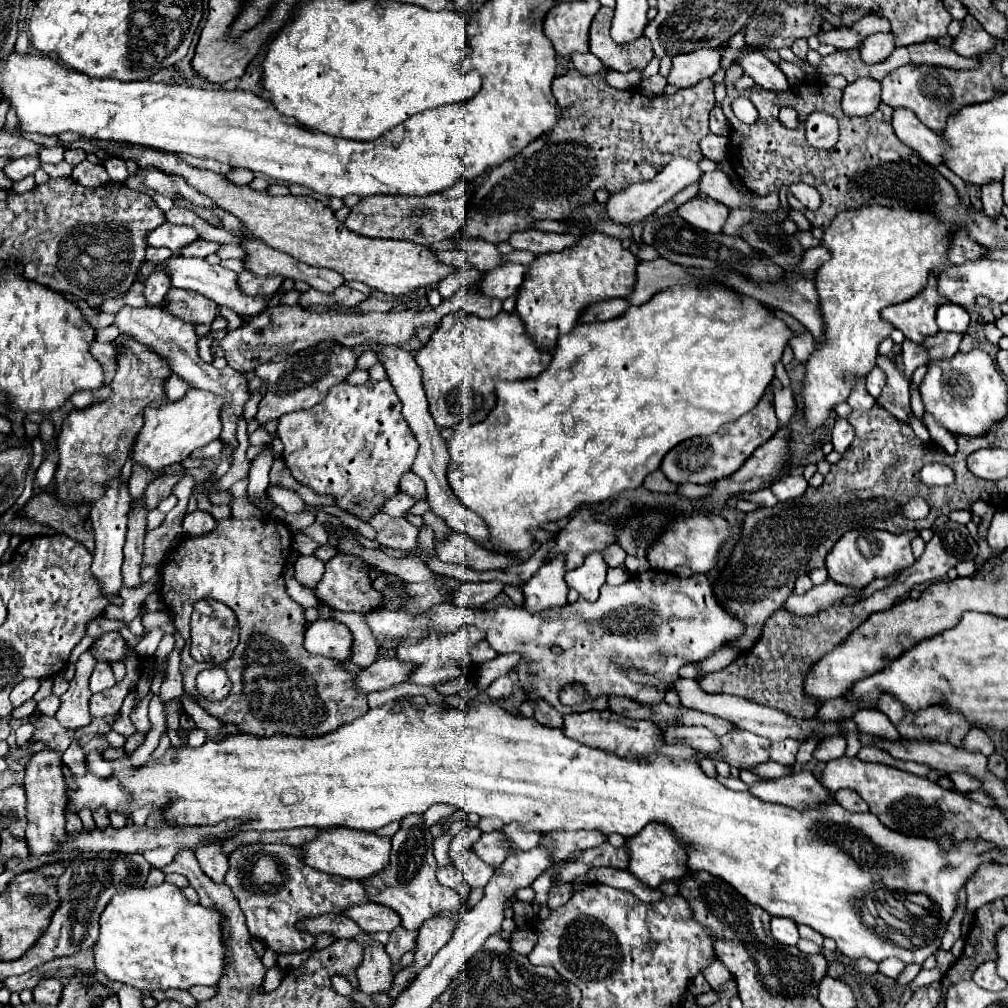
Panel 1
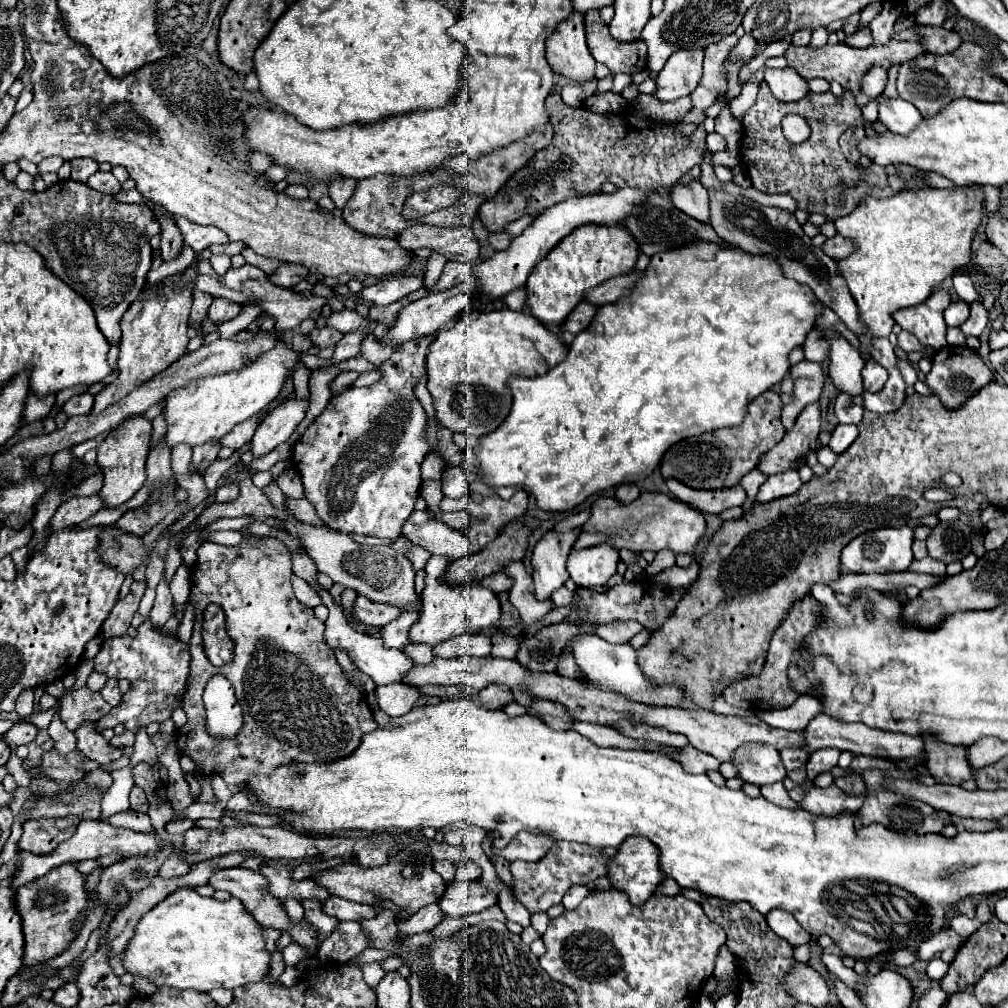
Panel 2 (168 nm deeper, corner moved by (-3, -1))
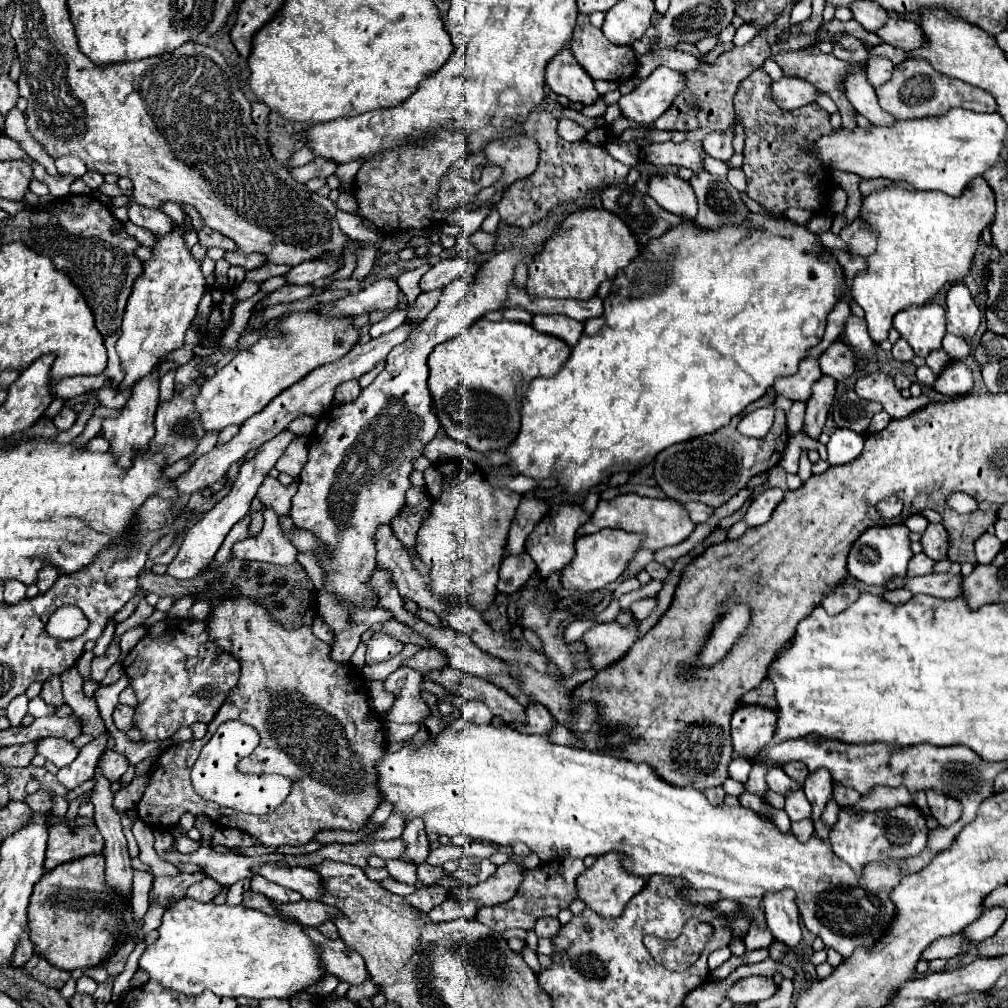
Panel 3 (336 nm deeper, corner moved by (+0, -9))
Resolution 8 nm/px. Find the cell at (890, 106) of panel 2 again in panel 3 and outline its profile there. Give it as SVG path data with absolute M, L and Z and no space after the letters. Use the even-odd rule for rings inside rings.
M858 72L858 76L850 76L850 80L846 80L846 96L850 96L850 102L854 104L858 114L866 116L872 124L878 124L878 126L898 124L898 118L886 112L878 104L876 92L874 88L870 88L864 72Z

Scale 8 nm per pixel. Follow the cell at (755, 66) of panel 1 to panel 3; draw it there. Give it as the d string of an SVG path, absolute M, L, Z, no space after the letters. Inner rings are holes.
M782 76L780 80L772 82L772 98L782 110L794 110L794 108L802 108L814 102L816 92L818 90L802 78Z

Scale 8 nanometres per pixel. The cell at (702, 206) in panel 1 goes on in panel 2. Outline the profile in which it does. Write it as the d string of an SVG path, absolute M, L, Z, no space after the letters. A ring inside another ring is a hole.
M693 180L689 184L673 184L673 188L669 190L671 202L685 212L687 216L699 220L699 222L707 222L709 220L709 196L705 186L699 180Z

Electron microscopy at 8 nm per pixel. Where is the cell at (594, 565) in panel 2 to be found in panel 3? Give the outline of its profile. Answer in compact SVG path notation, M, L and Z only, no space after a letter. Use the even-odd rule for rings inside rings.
M604 528L602 532L578 538L576 540L576 556L561 572L562 586L566 590L580 590L580 592L594 592L594 590L606 588L608 584L616 582L624 574L626 564L638 550L640 540L642 540L642 536L622 532L618 528Z

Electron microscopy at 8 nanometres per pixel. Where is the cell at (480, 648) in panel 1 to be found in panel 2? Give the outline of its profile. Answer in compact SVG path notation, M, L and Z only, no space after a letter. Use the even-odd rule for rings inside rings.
M487 634L453 636L453 640L445 640L445 644L437 644L437 648L433 648L435 658L489 656L489 652L491 652L491 640Z

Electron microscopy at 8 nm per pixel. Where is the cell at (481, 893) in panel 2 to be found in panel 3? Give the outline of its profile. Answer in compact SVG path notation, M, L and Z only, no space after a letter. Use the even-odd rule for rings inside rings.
M506 862L498 866L498 870L488 880L476 886L470 886L462 894L458 894L456 900L470 900L478 908L496 906L496 904L508 902L518 890L520 882L522 882L522 868L514 862Z

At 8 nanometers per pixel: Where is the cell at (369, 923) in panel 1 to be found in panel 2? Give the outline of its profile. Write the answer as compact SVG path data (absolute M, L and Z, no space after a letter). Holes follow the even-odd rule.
M329 896L329 900L323 902L323 910L337 920L363 920L363 918L375 916L373 906L343 900L343 898L337 898L337 896Z

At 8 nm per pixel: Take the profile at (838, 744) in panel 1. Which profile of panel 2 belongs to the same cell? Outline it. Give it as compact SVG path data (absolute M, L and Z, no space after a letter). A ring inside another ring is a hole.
M823 748L817 752L811 752L811 758L807 762L807 778L813 782L821 772L829 772L833 766L837 766L839 750L835 748Z

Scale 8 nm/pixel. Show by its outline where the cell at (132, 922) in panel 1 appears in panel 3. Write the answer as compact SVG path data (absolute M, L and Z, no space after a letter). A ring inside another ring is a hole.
M184 898L164 912L162 924L158 928L158 938L154 944L146 946L142 958L138 960L138 968L144 970L150 980L156 980L174 992L200 994L204 990L212 990L216 996L248 996L256 1000L288 998L308 984L320 980L324 974L316 946L298 924L286 924L278 918L244 906L216 906L212 902L202 904L192 898Z

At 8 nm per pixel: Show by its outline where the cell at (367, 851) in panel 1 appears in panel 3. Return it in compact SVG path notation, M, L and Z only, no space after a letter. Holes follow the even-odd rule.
M391 876L384 879L380 884L388 891L402 897L412 894L416 890L415 886L397 881Z

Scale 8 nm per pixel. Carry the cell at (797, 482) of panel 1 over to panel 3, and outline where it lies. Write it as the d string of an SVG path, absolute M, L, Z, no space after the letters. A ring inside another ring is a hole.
M770 488L766 492L762 492L748 508L744 520L748 522L748 526L760 526L766 524L774 512L774 508L778 506L778 502L784 498L784 490L780 488Z

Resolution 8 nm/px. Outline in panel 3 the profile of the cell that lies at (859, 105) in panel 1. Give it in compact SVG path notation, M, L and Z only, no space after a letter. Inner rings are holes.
M874 56L874 58L868 58L868 62L866 62L866 76L868 76L868 82L872 84L872 88L878 88L884 82L888 82L892 76L892 70L894 70L894 64L886 58Z

